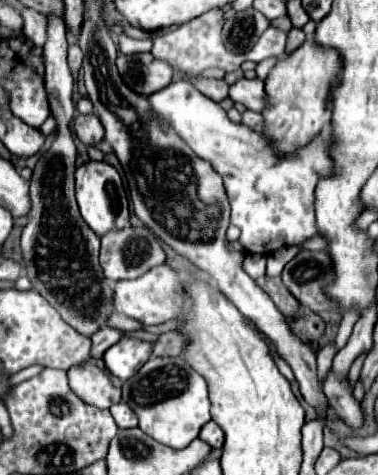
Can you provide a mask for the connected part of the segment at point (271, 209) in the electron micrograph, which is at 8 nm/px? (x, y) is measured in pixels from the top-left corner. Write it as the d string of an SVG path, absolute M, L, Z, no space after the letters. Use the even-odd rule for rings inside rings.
M178 79L166 89L152 93L148 101L152 111L158 113L198 157L206 159L222 175L232 205L230 223L242 231L238 241L248 253L270 255L284 245L298 245L318 233L314 223L314 189L316 183L332 171L328 127L310 149L302 149L298 157L282 157L282 161L278 161L278 157L266 149L262 133L242 123L232 123L218 103L198 93L186 79Z

